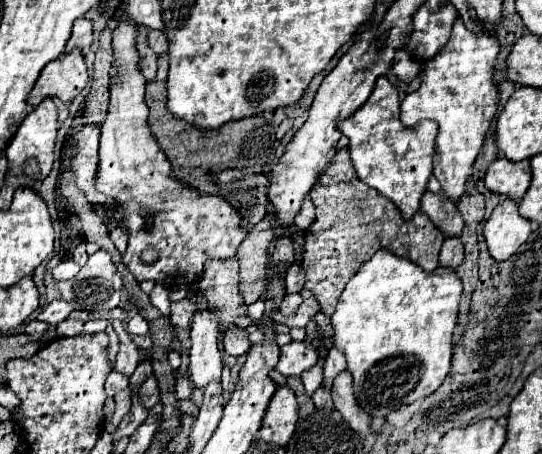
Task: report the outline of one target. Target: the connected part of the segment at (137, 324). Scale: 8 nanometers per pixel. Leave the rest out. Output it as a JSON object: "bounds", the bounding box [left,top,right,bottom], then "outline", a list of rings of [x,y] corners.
{"bounds":[127,316,149,335],"outline":[[[133,316],[131,320],[129,320],[129,324],[127,324],[128,332],[135,335],[142,335],[149,331],[148,322],[145,322],[145,318],[143,316]]]}

